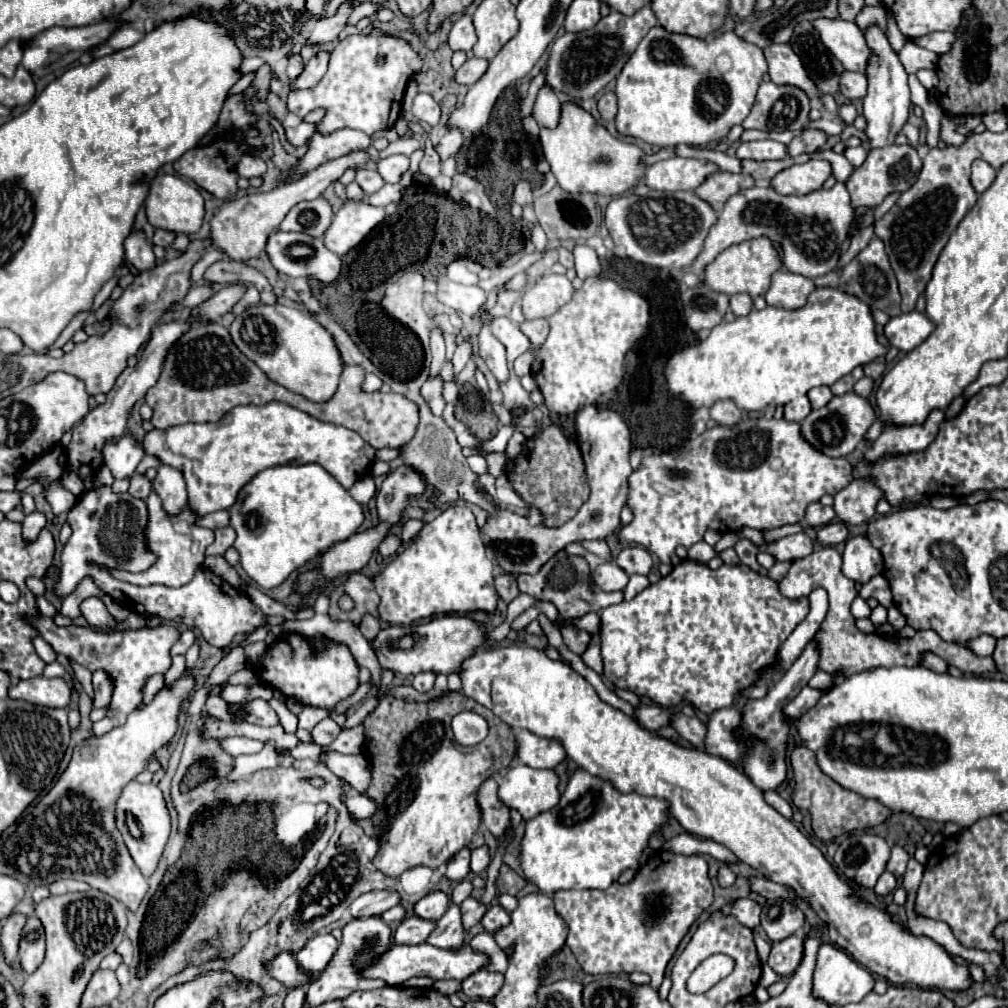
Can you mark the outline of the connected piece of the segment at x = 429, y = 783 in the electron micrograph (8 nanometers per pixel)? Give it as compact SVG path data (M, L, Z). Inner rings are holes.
M449 692L445 698L425 704L409 704L385 696L375 708L375 712L365 718L363 728L369 764L373 766L371 786L367 788L365 796L377 804L377 810L371 818L355 822L363 828L367 836L379 842L379 850L373 858L375 868L387 878L399 878L405 870L415 866L429 866L435 870L451 862L451 858L461 848L471 844L471 838L481 824L479 808L475 808L475 788L479 788L479 784L483 784L487 776L493 776L497 770L511 764L515 756L515 734L491 710L457 692ZM463 710L477 712L489 724L489 736L471 748L457 746L451 732L451 718Z

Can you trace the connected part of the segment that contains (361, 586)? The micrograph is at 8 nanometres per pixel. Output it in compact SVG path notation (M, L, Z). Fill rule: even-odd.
M353 572L345 578L343 584L339 584L333 592L331 592L331 606L329 606L329 618L331 620L347 620L355 626L359 626L363 614L371 614L375 618L379 618L379 612L377 612L377 606L379 606L379 594L375 592L375 586L373 582L365 576L365 574L359 574L359 572ZM341 594L349 594L355 602L355 608L349 610L349 612L343 612L339 610L337 606L337 600Z

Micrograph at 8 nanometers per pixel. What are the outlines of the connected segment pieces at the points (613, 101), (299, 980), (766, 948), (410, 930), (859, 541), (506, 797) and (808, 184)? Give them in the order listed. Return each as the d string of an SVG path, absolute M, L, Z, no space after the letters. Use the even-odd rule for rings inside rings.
M611 90L605 92L605 94L599 98L597 108L599 108L599 114L601 114L603 122L613 120L613 118L617 116L617 96L615 96L615 92L611 92Z
M279 954L273 962L271 962L271 968L269 970L269 976L271 978L277 978L279 982L283 982L287 988L307 988L311 982L313 982L313 976L303 972L295 958L291 954Z
M759 929L754 930L754 941L756 944L759 960L762 965L765 965L771 951L771 944L761 937Z
M407 916L393 932L393 942L395 944L421 944L425 938L431 934L435 928L435 922L417 918L417 916Z
M855 536L845 544L843 552L843 574L859 584L883 572L883 556L867 536Z
M511 766L499 784L499 800L531 820L559 802L559 776L553 770Z
M809 160L805 164L793 164L771 178L769 186L783 196L805 196L819 190L831 176L831 164L825 160Z

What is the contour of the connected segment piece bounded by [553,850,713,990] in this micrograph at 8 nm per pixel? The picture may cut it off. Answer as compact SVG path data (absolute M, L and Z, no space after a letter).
M657 850L627 884L613 882L607 890L559 890L553 894L553 900L555 910L569 926L567 946L581 964L583 972L593 976L599 974L599 968L603 974L643 972L651 978L649 986L657 990L663 982L665 968L673 958L679 942L689 932L691 924L701 916L701 912L711 906L713 886L707 876L707 862L701 854L683 856L669 850Z

